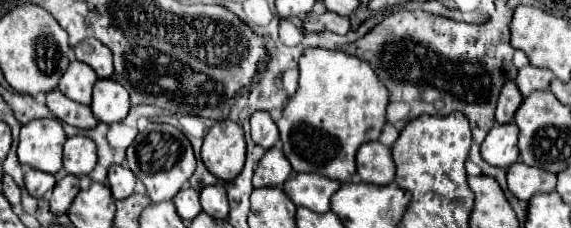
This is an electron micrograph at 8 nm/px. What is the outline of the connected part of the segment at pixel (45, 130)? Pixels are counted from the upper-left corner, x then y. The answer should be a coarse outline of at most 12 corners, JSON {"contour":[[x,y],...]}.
{"contour":[[55,118],[21,128],[21,164],[55,174],[67,136]]}

